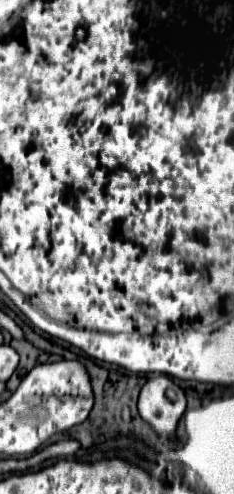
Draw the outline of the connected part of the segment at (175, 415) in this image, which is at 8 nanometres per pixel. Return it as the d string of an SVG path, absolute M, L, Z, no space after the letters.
M168 375L152 377L140 391L138 411L156 433L174 437L178 421L186 411L184 391Z

